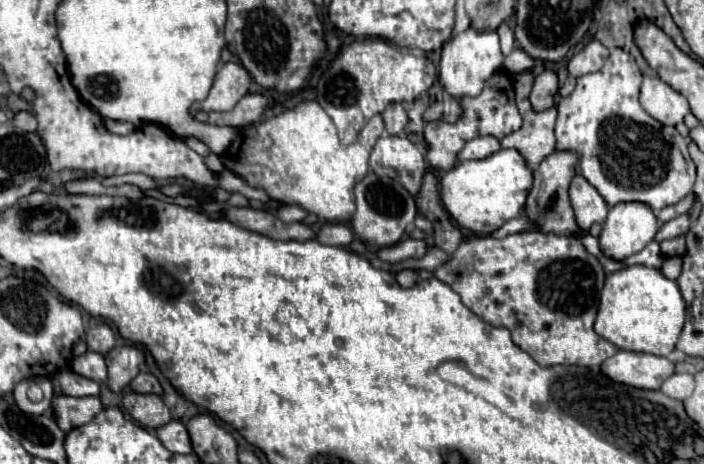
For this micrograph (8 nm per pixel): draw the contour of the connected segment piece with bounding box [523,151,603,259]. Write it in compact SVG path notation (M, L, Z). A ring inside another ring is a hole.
M555 151L551 153L535 171L533 171L533 187L527 195L527 203L525 203L525 217L537 225L537 229L545 235L565 235L565 237L577 237L585 249L595 255L597 259L603 259L603 253L599 249L599 239L593 237L587 229L577 225L573 207L569 203L569 183L575 175L575 163L577 163L577 155L569 153L569 151Z

